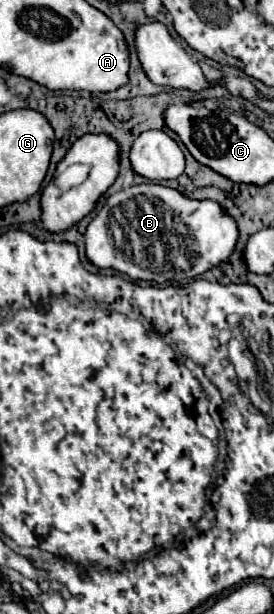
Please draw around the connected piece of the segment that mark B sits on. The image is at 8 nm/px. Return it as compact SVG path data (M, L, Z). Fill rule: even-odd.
M159 184L131 186L127 190L113 194L105 206L107 210L115 208L111 210L111 218L107 218L107 230L111 230L111 238L103 238L103 208L101 208L101 212L89 224L85 234L87 258L97 268L113 268L131 276L133 280L163 284L171 280L195 278L211 270L213 266L225 262L233 254L235 244L239 240L235 218L219 202L193 200L167 186Z

